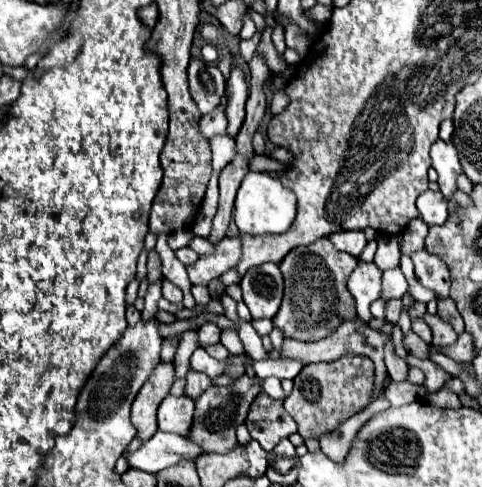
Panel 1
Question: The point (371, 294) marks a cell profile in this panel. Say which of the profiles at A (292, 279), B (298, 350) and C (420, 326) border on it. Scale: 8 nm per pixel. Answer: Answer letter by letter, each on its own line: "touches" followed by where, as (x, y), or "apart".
A: touches (349, 290)
B: touches (361, 321)
C: apart

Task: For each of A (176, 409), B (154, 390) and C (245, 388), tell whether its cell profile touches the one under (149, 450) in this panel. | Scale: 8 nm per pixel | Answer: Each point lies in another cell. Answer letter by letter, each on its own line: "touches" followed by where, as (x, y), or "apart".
A: touches (172, 432)
B: touches (151, 436)
C: touches (196, 444)

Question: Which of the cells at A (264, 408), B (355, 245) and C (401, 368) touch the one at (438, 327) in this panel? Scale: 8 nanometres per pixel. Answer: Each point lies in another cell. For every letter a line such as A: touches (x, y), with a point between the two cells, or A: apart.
A: apart
B: apart
C: apart

